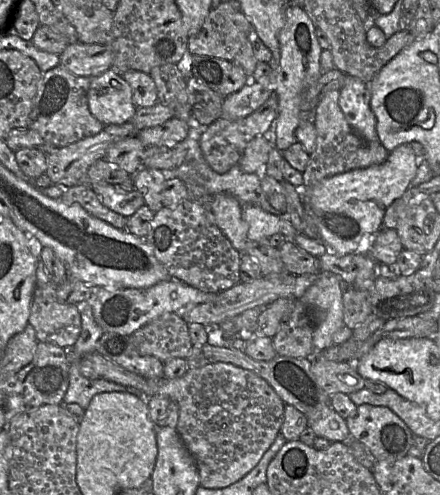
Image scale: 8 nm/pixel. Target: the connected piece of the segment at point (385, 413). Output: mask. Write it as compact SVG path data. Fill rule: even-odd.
M362 404L357 406L354 417L345 420L352 438L366 445L377 460L403 458L414 444L411 429L388 407Z

